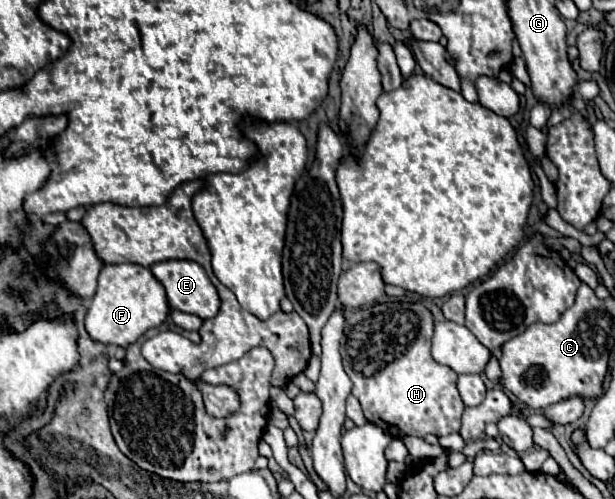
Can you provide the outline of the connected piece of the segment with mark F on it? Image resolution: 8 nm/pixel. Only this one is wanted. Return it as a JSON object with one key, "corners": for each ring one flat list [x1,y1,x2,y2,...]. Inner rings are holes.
{"corners":[[122,263,122,265,104,265,98,277,96,295,90,301,84,327,92,341,104,345,128,347,138,337,142,337,148,329,158,327,168,317,168,301,162,285,152,277,150,269]]}

